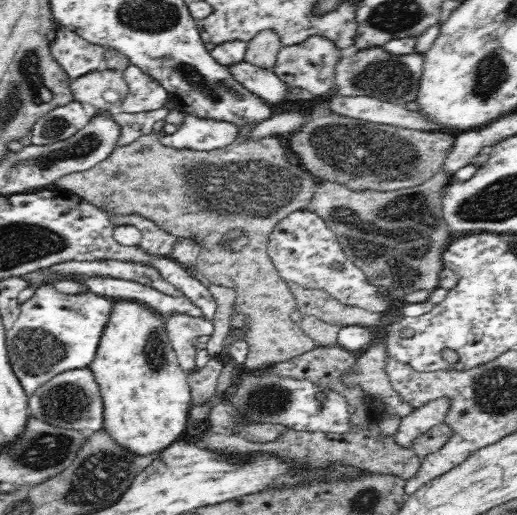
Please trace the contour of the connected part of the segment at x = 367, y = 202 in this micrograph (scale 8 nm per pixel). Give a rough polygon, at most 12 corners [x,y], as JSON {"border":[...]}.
{"border":[[442,168],[424,184],[354,191],[318,180],[305,209],[401,300],[438,288],[454,232]]}

